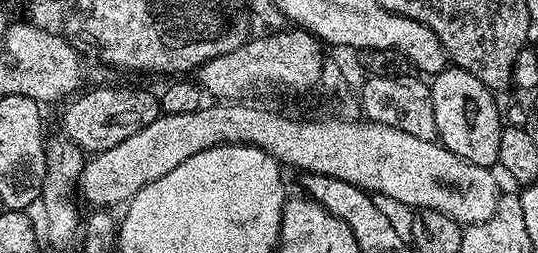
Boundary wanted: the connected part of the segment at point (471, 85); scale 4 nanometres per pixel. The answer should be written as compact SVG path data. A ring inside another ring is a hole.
M446 67L432 74L431 107L435 107L436 140L447 151L459 155L467 163L496 166L499 162L499 139L503 128L503 113L497 109L494 90L478 77L456 67Z

